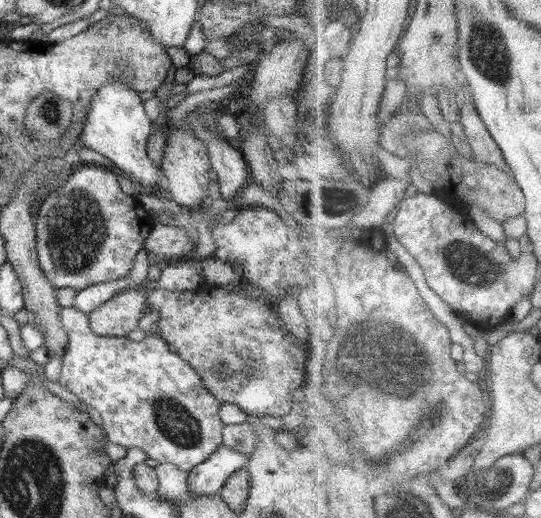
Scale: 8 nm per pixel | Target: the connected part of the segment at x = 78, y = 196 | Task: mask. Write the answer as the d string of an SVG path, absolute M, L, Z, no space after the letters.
M73 163L69 168L66 184L51 191L38 211L35 234L40 267L56 290L72 287L79 292L97 283L125 278L154 225L150 211L144 209L135 196L122 191L112 169Z

